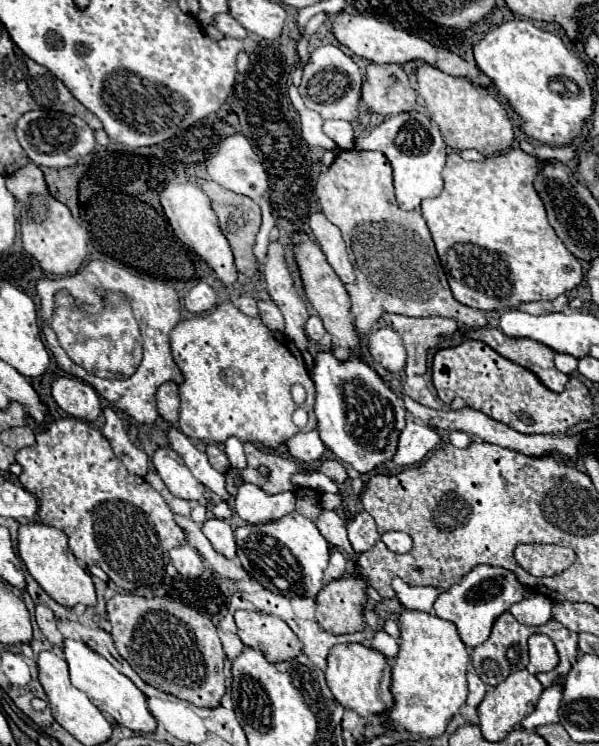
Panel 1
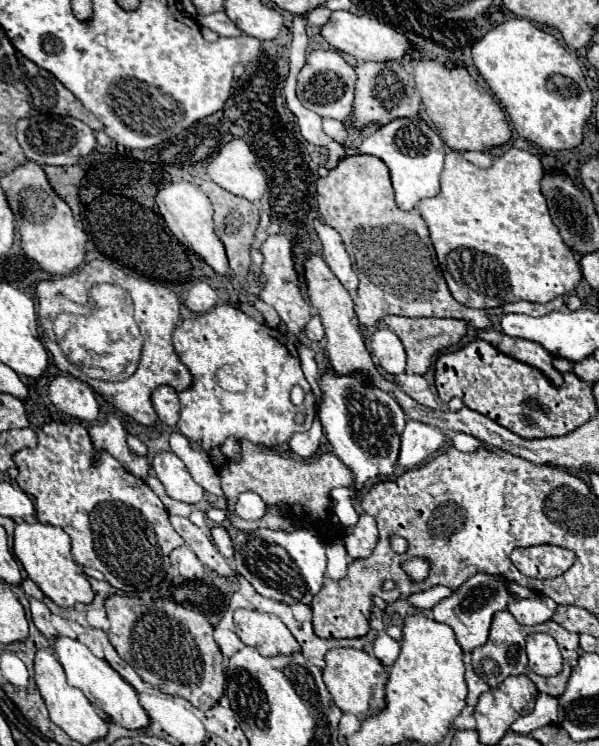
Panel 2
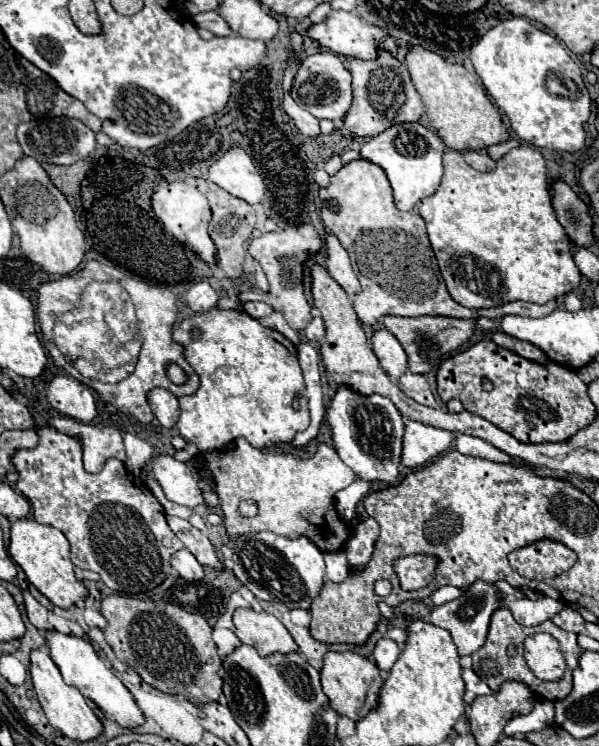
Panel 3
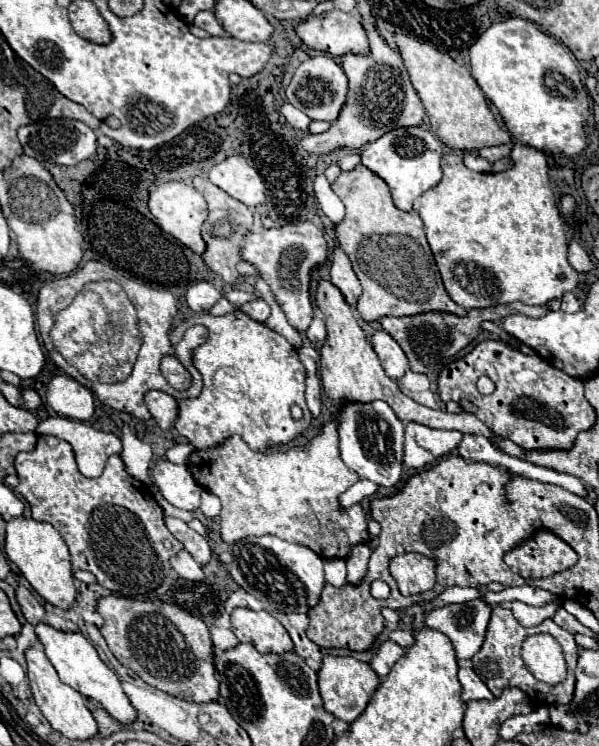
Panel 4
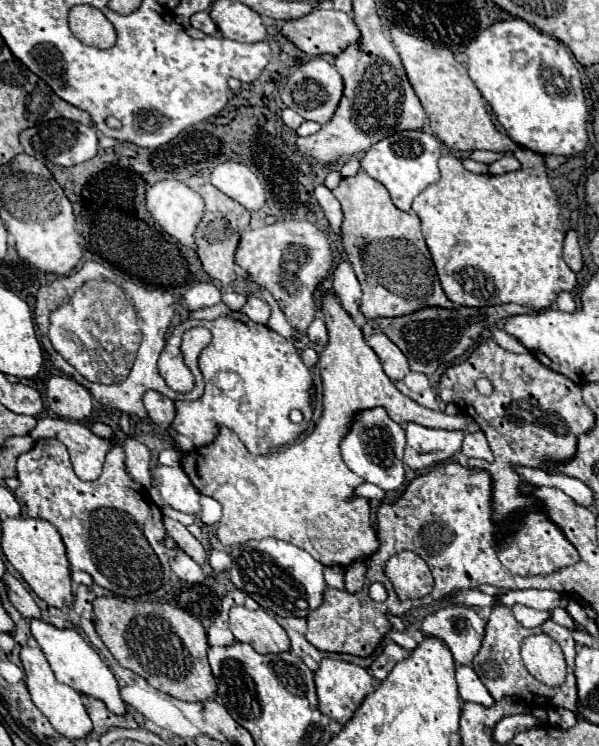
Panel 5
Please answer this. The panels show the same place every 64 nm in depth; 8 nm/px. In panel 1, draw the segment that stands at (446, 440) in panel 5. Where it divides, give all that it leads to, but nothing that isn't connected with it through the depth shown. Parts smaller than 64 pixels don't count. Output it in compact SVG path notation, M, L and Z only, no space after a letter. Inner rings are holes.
M408 420L404 430L400 432L398 450L394 456L394 464L412 466L418 464L428 452L432 452L440 444L440 436L436 430L422 422Z

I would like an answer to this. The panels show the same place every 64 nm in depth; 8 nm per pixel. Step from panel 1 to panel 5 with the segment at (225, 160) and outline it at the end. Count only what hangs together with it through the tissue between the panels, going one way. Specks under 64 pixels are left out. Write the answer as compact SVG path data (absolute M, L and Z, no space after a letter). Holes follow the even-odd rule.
M228 160L218 164L210 174L210 182L250 212L260 210L266 202L266 190L262 182L244 162Z

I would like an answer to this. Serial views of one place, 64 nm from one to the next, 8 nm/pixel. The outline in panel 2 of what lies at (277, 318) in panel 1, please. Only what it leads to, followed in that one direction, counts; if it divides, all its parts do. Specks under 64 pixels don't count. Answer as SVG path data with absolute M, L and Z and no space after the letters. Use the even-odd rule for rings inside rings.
M254 300L254 306L256 306L258 312L264 316L266 324L268 324L270 328L278 328L278 326L280 326L280 316L278 316L278 312L276 312L270 304L264 304L262 300Z

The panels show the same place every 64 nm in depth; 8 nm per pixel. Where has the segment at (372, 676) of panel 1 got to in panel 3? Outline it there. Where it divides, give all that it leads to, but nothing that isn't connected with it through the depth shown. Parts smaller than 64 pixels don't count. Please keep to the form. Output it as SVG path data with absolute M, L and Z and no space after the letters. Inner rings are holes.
M328 652L324 656L324 668L320 670L322 676L322 690L330 700L330 706L340 714L348 716L352 720L360 720L358 712L368 704L370 708L378 706L378 694L384 684L384 678L380 674L380 668L376 668L376 662L360 656L356 652Z

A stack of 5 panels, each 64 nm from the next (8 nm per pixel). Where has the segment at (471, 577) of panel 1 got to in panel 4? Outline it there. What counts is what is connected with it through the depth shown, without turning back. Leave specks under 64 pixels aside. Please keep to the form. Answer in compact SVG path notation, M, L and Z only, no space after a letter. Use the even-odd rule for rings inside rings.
M480 596L480 600L470 600L468 604L448 604L436 608L428 614L426 626L444 632L456 650L460 660L472 658L486 636L492 606Z

